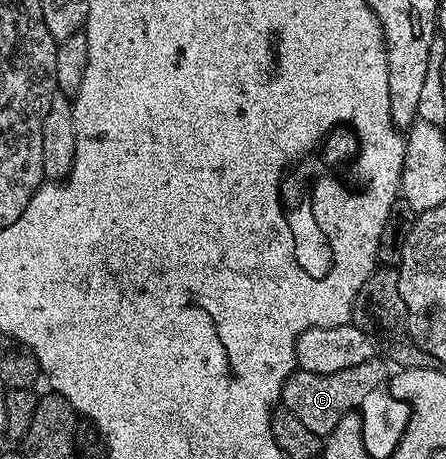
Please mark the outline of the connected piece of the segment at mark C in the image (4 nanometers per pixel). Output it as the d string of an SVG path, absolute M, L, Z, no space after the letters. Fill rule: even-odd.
M379 356L370 358L366 363L358 363L358 367L346 367L346 371L334 371L334 375L318 375L297 371L291 373L284 384L282 394L283 408L288 409L314 435L322 439L338 427L343 417L359 410L366 395L376 387L388 385L390 381L390 365Z

